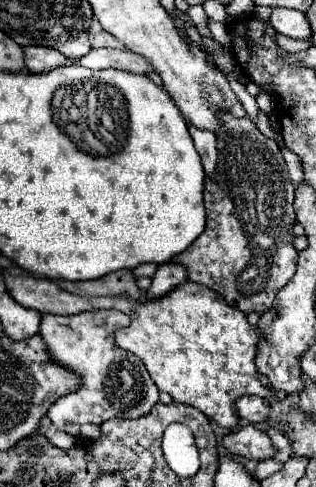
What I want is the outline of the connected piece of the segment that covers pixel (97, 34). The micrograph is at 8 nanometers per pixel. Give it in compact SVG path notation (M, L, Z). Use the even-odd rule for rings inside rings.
M96 19L92 21L92 27L90 27L90 45L92 47L122 47L122 43L118 39L112 39L110 33L106 33L100 23L96 23Z

